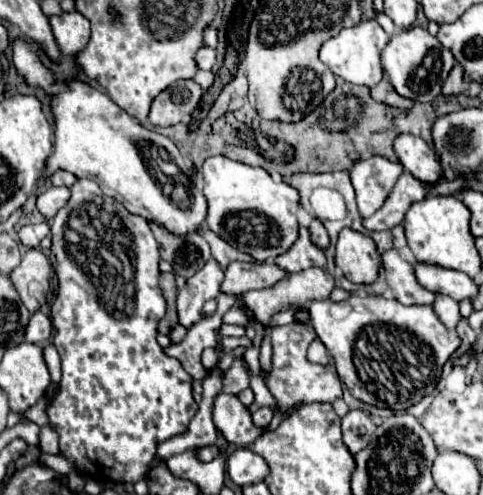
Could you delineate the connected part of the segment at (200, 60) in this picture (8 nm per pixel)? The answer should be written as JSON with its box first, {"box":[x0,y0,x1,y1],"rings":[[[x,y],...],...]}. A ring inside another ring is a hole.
{"box":[195,47,215,69],"rings":[[[201,47],[195,55],[195,63],[199,69],[211,69],[215,65],[215,51],[211,47]]]}

